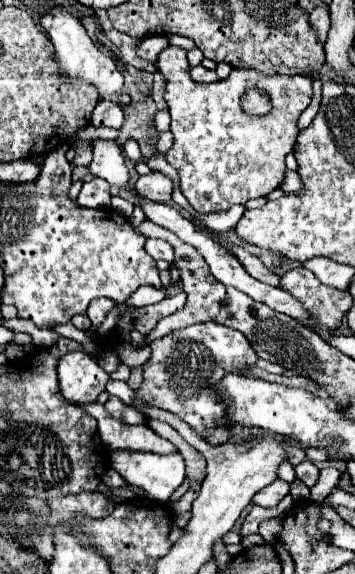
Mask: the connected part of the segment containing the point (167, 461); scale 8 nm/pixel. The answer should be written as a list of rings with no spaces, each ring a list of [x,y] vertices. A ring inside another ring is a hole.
[[[114,451],[112,467],[130,483],[140,487],[148,499],[166,503],[186,479],[186,465],[180,453],[154,455],[138,451]]]

